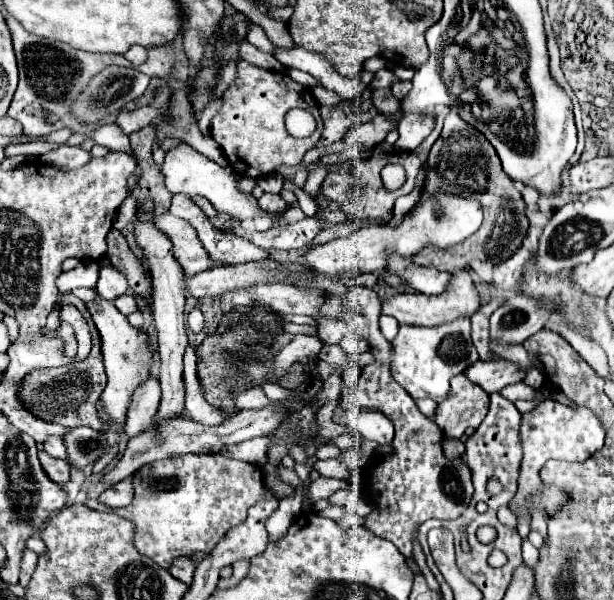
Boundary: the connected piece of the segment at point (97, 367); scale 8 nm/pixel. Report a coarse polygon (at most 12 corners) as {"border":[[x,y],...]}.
{"border":[[91,327],[83,361],[31,371],[21,401],[37,417],[65,427],[109,431],[97,399],[105,389],[101,335]]}

